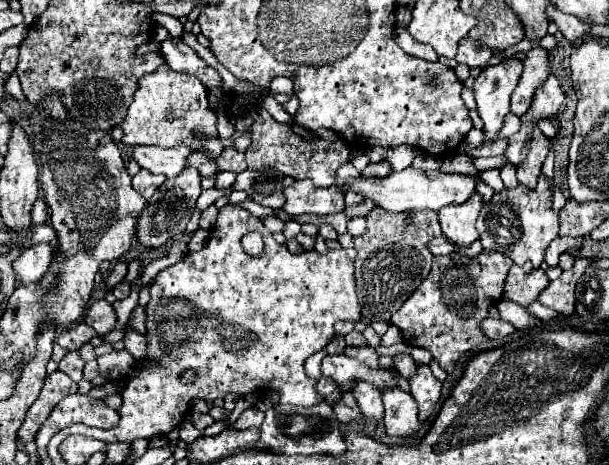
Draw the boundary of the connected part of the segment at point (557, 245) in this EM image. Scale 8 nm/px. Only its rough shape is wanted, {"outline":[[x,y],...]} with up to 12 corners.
{"outline":[[558,237],[546,249],[546,263],[556,265],[556,257],[568,249],[578,249],[588,237]]}

